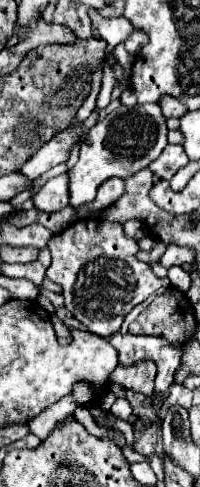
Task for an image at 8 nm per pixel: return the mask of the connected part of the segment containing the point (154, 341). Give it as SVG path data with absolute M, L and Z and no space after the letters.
M119 332L113 334L109 342L117 350L121 366L131 366L143 358L151 358L157 364L157 392L163 392L173 384L173 374L183 356L183 344L167 344L161 336L123 336Z

